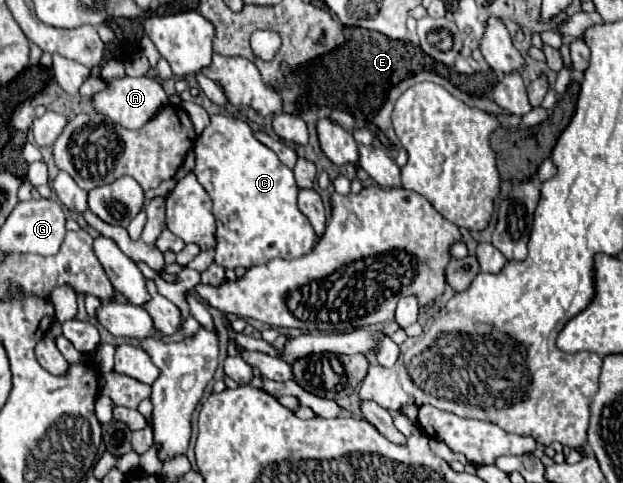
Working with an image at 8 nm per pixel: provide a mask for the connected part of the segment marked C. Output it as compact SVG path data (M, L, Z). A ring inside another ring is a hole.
M212 115L210 125L196 139L194 151L196 151L194 173L214 203L214 217L218 227L216 231L218 245L214 255L216 265L224 269L236 269L236 267L250 269L260 263L268 263L270 259L276 257L292 259L312 251L316 243L316 233L308 217L298 209L298 201L296 201L298 185L292 169L288 169L272 149L256 141L246 121L228 115Z

